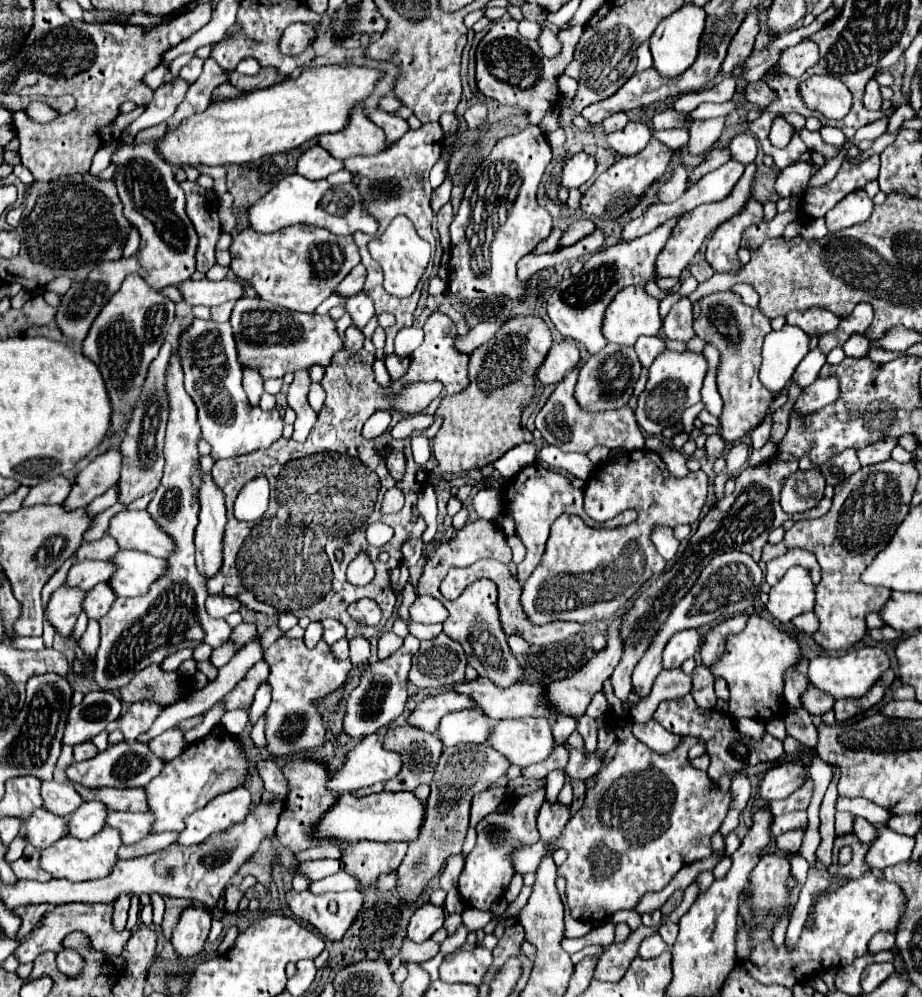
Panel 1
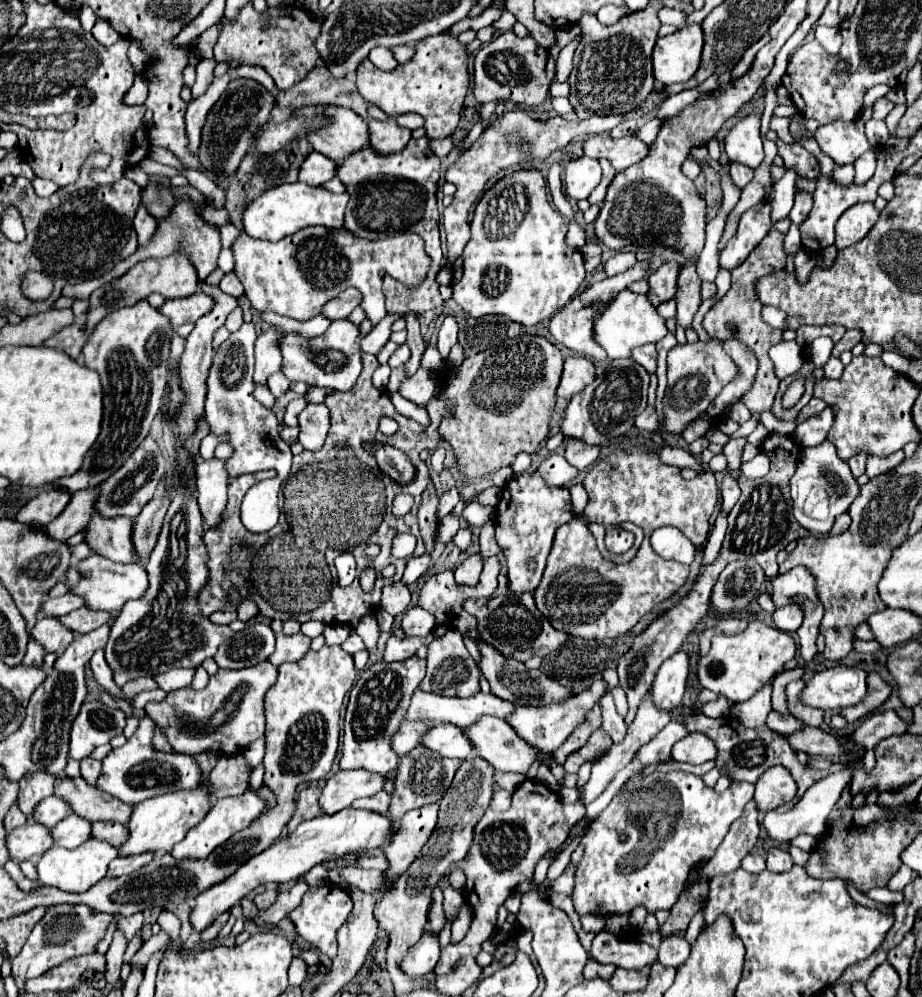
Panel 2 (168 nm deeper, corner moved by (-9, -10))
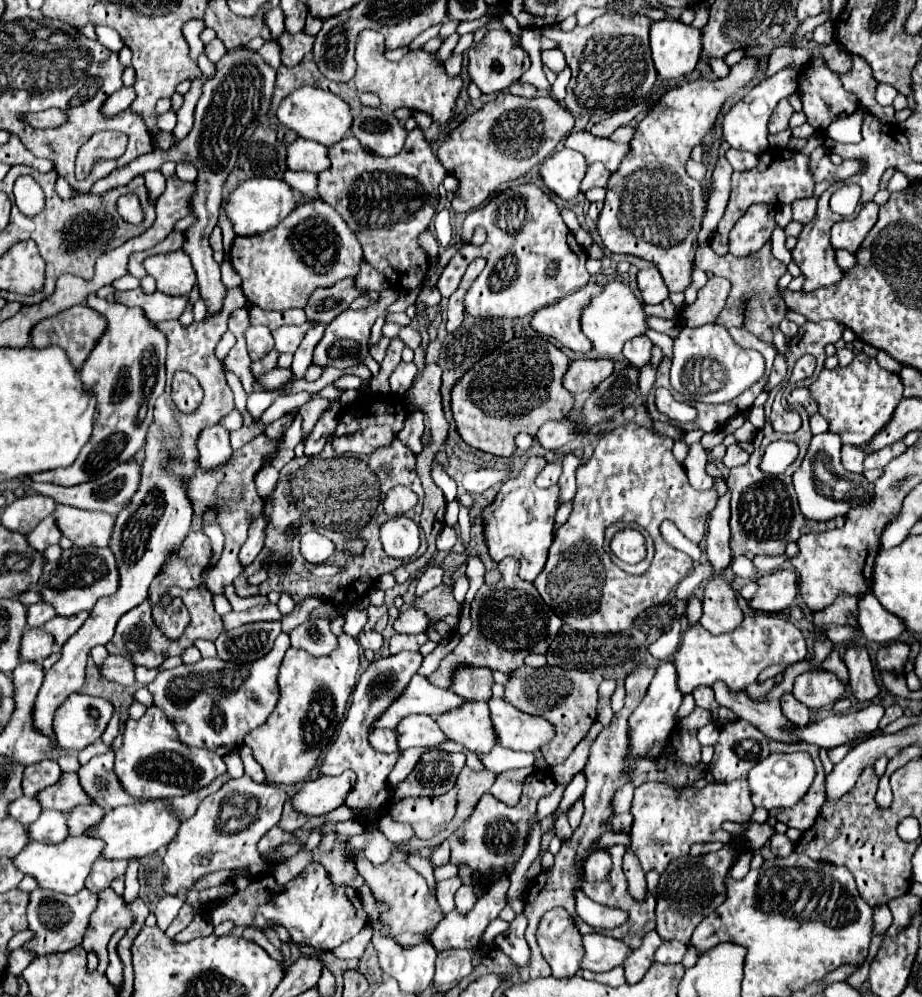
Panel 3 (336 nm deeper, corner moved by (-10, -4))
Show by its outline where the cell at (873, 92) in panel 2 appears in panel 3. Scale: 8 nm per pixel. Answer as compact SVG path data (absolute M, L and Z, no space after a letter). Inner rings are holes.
M855 112L847 118L835 120L833 124L827 126L825 134L833 140L833 142L841 142L841 144L855 144L861 140L861 120L863 114Z

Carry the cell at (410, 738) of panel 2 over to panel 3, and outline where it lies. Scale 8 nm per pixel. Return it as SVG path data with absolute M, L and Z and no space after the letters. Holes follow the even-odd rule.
M373 730L371 736L371 748L377 752L395 752L399 750L395 744L395 730Z

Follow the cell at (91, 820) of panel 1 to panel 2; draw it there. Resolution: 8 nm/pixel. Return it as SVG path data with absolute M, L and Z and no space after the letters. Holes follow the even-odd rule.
M70 814L58 826L52 828L52 836L56 846L68 850L78 848L82 846L82 842L90 840L90 822L86 822L86 818L78 818L76 814Z

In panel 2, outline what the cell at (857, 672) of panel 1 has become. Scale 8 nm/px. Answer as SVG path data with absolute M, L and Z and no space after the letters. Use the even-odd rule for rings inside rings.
M834 666L808 680L802 702L822 710L840 710L862 702L868 690L868 672L856 666Z

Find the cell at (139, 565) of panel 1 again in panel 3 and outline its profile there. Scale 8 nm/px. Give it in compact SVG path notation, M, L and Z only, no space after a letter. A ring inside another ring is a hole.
M71 546L63 550L57 562L47 562L43 566L43 576L39 578L37 590L43 602L53 604L55 616L73 616L81 610L91 610L95 602L103 596L111 596L117 592L119 586L119 572L109 548L95 548L95 546Z

